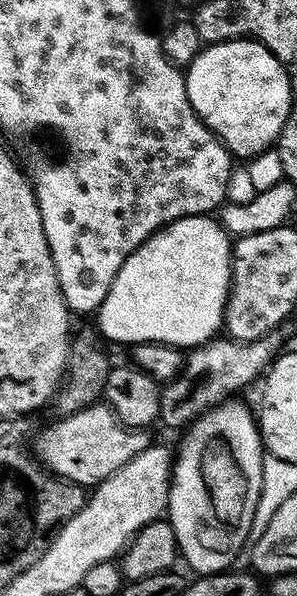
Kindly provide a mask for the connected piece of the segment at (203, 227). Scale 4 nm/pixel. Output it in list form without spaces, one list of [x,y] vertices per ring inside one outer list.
[[[212,215],[204,216],[184,216],[175,222],[165,225],[159,232],[154,232],[141,247],[136,248],[123,262],[107,298],[101,303],[100,308],[95,313],[97,324],[101,327],[101,332],[109,340],[114,340],[117,344],[126,344],[132,346],[135,344],[170,344],[172,348],[188,350],[198,348],[200,344],[206,344],[214,339],[222,331],[225,322],[225,303],[229,300],[229,284],[233,281],[233,244],[231,237],[220,223]]]

